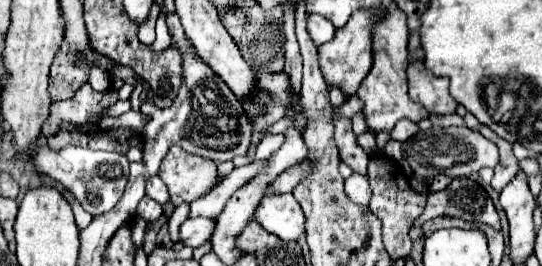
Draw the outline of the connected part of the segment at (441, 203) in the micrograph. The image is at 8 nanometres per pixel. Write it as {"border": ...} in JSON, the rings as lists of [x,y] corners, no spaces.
{"border":[[[454,178],[448,188],[436,194],[428,194],[426,210],[414,220],[414,226],[422,226],[424,222],[438,216],[482,222],[492,226],[494,230],[500,230],[500,218],[490,196],[472,178]]]}

